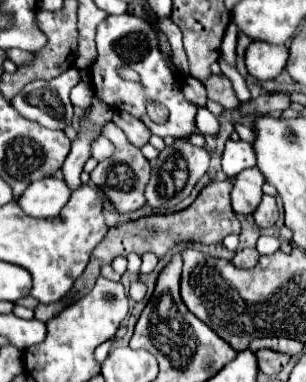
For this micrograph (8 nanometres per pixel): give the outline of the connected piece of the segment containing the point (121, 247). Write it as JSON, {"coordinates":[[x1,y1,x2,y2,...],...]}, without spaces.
{"coordinates":[[210,182,200,196,182,212,174,214,164,214,164,216,146,216,136,222,126,222,116,228,110,228,106,238,94,248,90,264,86,266,86,272,76,280,74,288,70,290,68,296,64,296,64,304,72,304,78,298,86,296,88,290,94,286,94,280,100,276,100,268,104,264,110,264,116,256,128,256,130,252,144,254,144,252,154,252,158,258,162,258,168,250,182,242,202,242,202,244,220,244,228,234,240,234,240,222,230,206,230,190,232,182]]}

